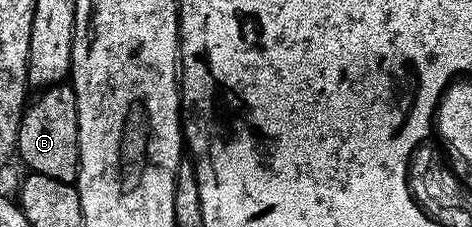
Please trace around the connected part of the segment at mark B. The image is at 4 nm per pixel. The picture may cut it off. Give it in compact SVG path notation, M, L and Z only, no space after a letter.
M61 83L50 85L47 89L37 92L36 98L31 98L30 104L24 110L24 117L20 120L20 130L16 147L18 157L29 166L31 172L50 175L50 179L58 179L69 183L75 182L80 174L80 140L78 139L78 107L76 106L76 92L71 84Z

